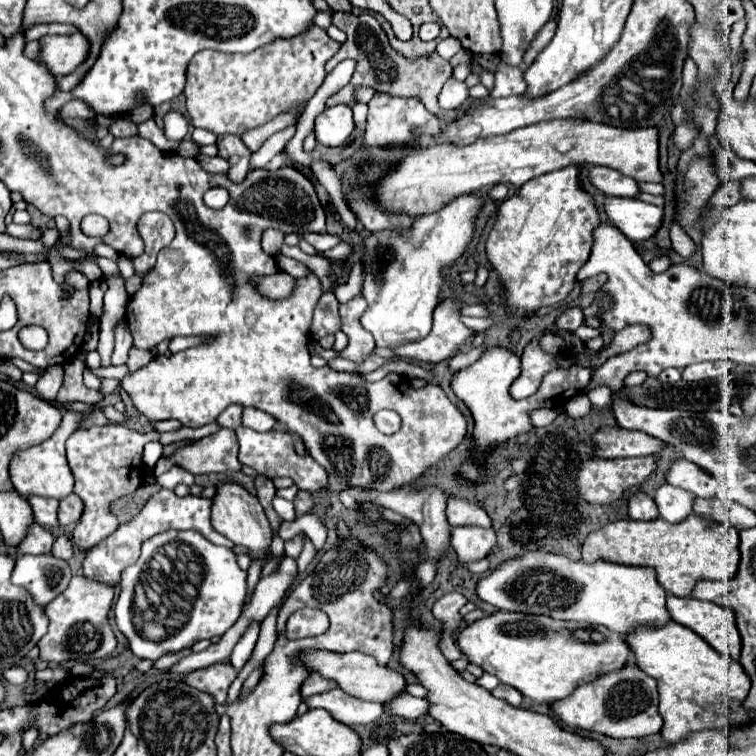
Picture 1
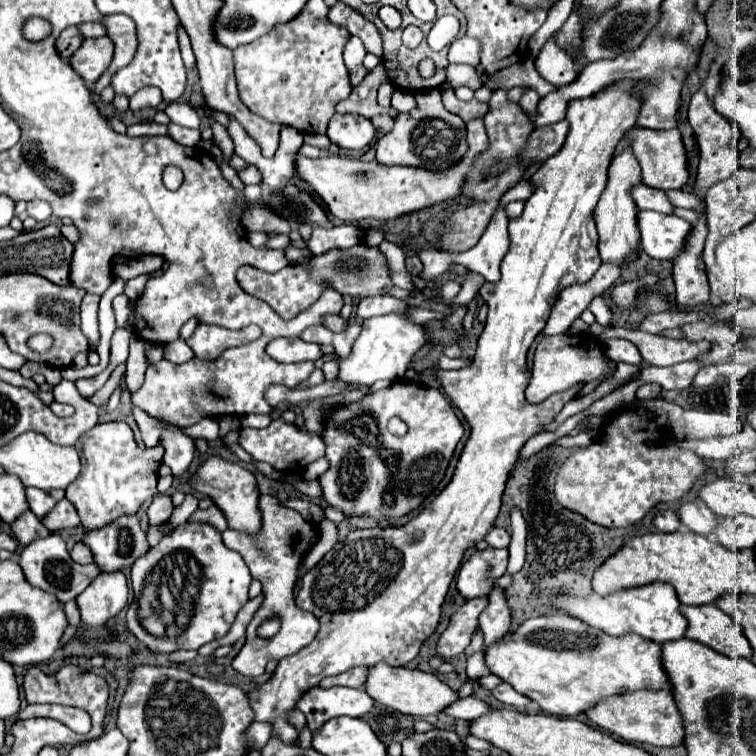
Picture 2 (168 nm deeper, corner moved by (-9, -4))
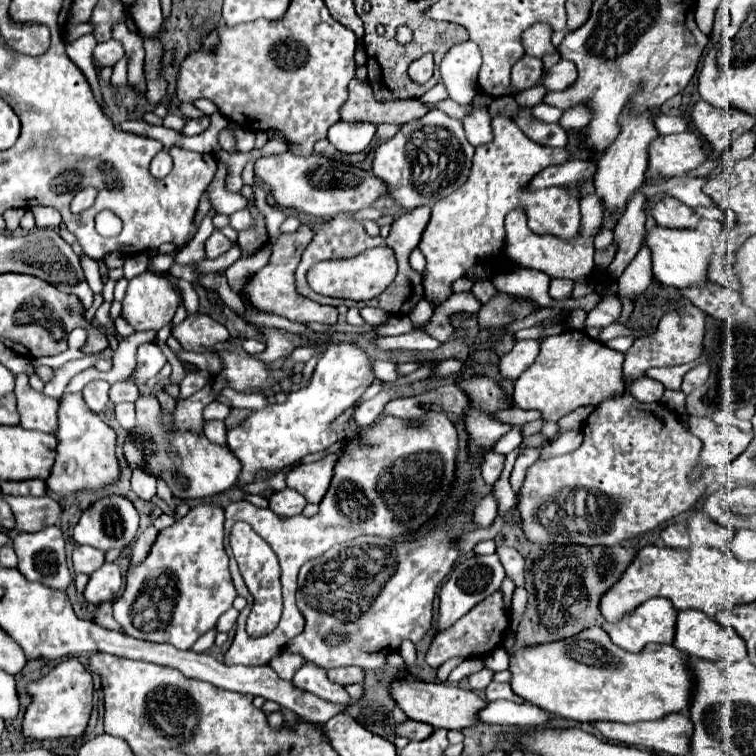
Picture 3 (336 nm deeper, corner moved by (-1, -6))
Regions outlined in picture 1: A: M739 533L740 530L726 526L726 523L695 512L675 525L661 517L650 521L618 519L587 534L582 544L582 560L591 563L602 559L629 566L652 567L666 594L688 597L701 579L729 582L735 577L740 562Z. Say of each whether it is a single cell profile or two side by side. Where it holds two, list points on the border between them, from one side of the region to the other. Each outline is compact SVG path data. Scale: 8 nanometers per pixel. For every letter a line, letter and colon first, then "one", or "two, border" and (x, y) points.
A: one

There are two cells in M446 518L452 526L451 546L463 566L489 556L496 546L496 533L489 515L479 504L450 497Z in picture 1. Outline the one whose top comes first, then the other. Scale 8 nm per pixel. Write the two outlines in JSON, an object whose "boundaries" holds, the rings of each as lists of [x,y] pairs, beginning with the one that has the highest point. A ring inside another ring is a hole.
{"boundaries":[[[[461,497],[448,498],[446,506],[446,518],[452,527],[479,526],[481,528],[492,527],[492,521],[483,508],[468,499]]],[[[457,526],[451,530],[451,546],[463,566],[484,560],[496,546],[496,533],[489,528],[479,526]]]]}

